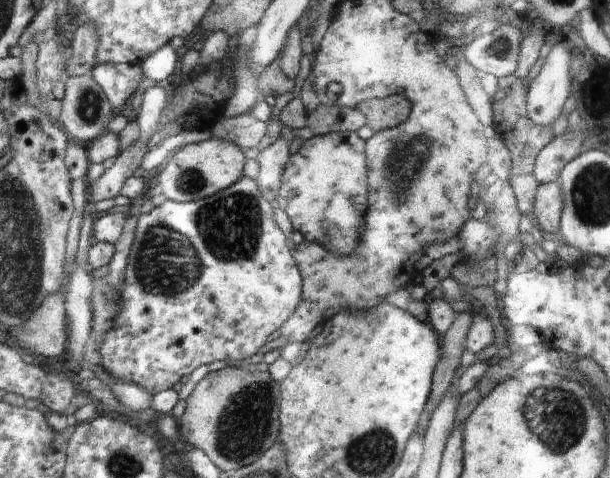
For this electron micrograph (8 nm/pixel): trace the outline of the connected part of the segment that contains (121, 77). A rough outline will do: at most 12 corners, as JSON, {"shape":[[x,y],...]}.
{"shape":[[95,64],[90,74],[113,108],[145,84],[140,65]]}

